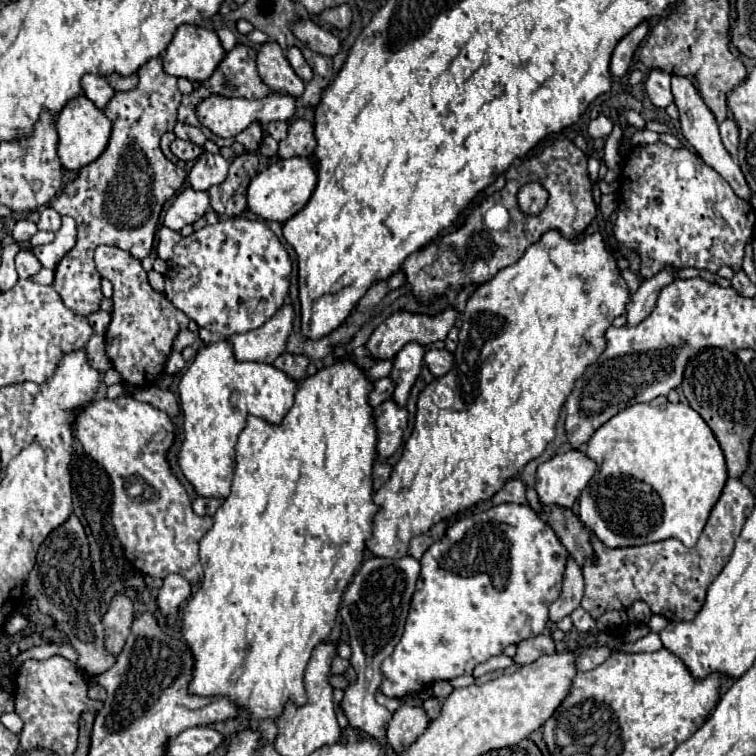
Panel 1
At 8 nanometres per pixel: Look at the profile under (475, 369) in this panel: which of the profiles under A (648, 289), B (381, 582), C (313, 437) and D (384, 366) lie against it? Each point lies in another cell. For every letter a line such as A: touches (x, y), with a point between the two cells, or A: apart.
A: touches (628, 304)
B: touches (389, 557)
C: touches (372, 519)
D: apart

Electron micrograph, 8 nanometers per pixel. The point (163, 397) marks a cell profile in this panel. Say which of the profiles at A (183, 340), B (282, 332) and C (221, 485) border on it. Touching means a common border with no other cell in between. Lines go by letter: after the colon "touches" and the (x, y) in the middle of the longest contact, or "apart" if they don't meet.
A: apart
B: apart
C: touches (179, 403)

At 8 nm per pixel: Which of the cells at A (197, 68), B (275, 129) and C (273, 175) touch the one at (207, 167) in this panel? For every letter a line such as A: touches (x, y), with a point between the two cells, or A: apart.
A: apart
B: apart
C: apart

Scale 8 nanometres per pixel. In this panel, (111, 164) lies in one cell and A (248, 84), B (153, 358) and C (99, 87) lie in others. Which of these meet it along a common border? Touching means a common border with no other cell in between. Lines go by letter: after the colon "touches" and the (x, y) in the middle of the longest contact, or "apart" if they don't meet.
A: touches (178, 108)
B: touches (116, 247)
C: touches (109, 100)

